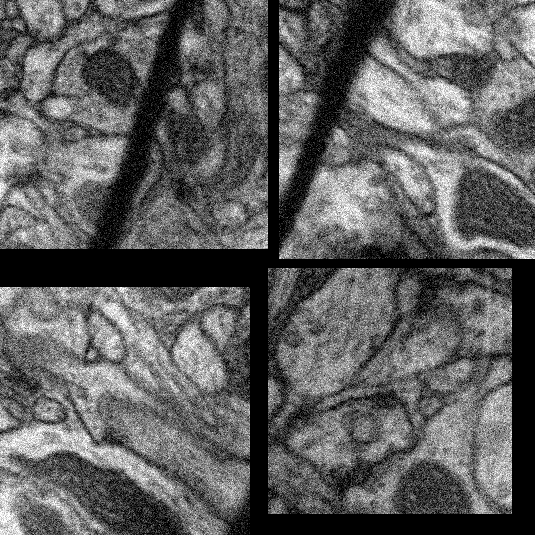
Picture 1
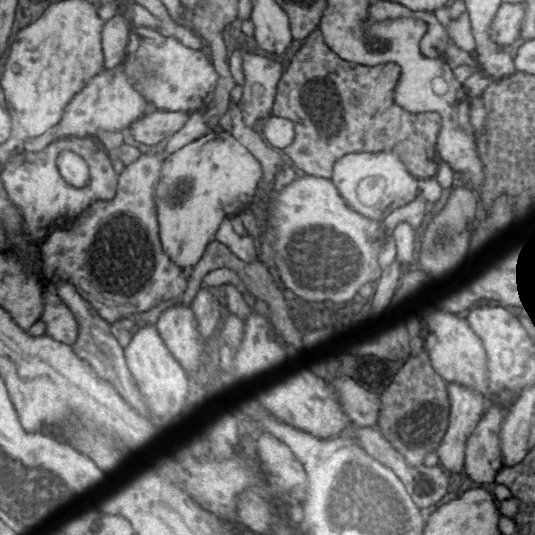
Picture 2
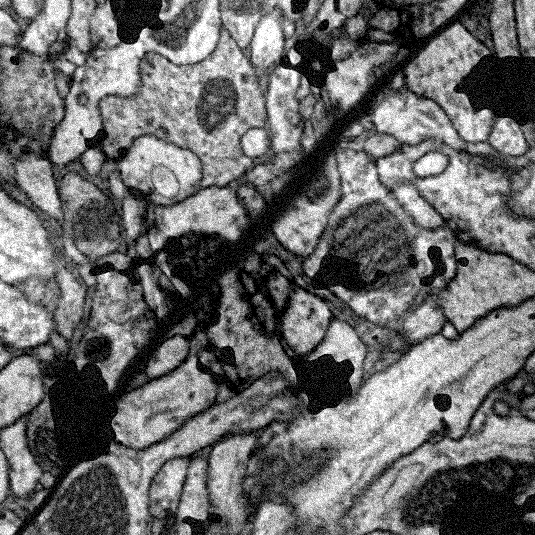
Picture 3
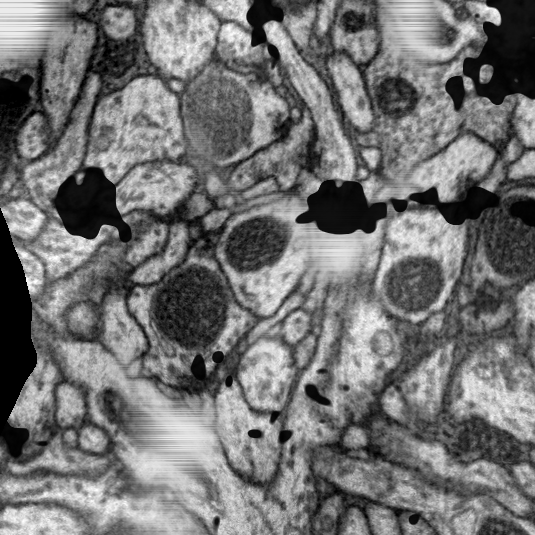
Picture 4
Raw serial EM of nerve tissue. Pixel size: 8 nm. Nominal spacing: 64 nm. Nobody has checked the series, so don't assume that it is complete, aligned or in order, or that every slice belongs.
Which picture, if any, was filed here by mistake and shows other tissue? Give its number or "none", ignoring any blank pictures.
none

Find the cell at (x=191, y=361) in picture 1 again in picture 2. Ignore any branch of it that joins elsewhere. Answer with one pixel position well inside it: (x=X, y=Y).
(x=162, y=378)

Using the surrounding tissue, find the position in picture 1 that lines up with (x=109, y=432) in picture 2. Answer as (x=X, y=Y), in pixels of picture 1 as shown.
(x=169, y=440)

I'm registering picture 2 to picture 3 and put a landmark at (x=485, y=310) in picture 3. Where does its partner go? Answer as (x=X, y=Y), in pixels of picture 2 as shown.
(x=6, y=304)

